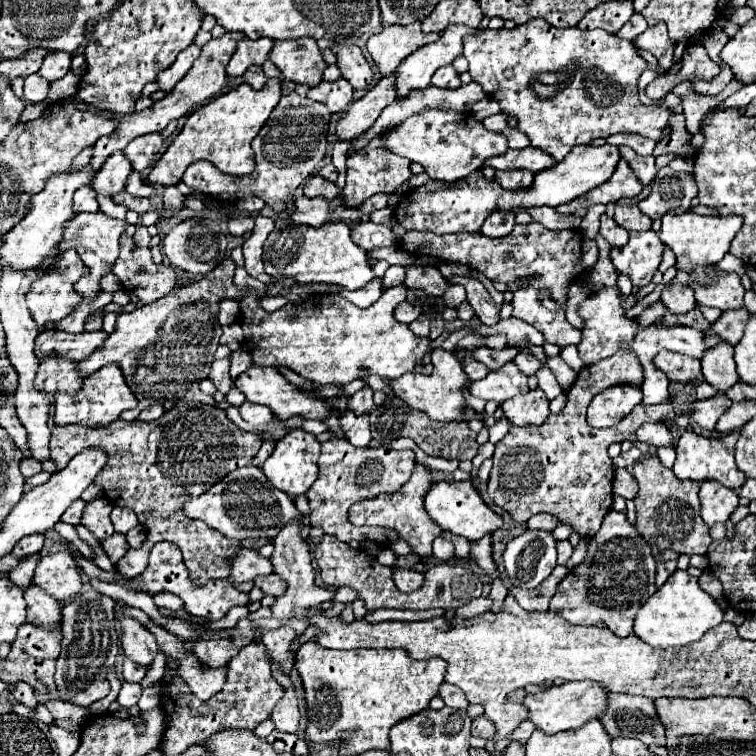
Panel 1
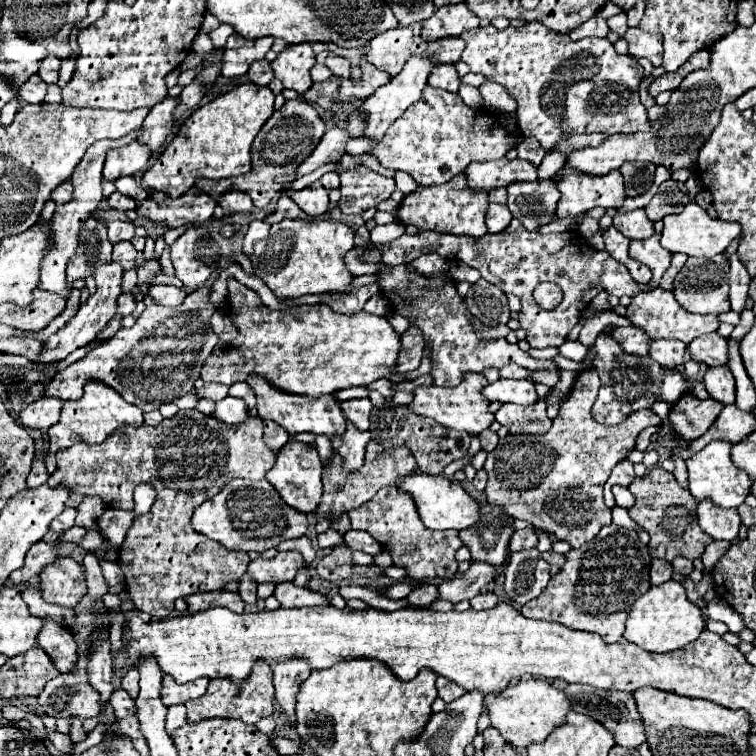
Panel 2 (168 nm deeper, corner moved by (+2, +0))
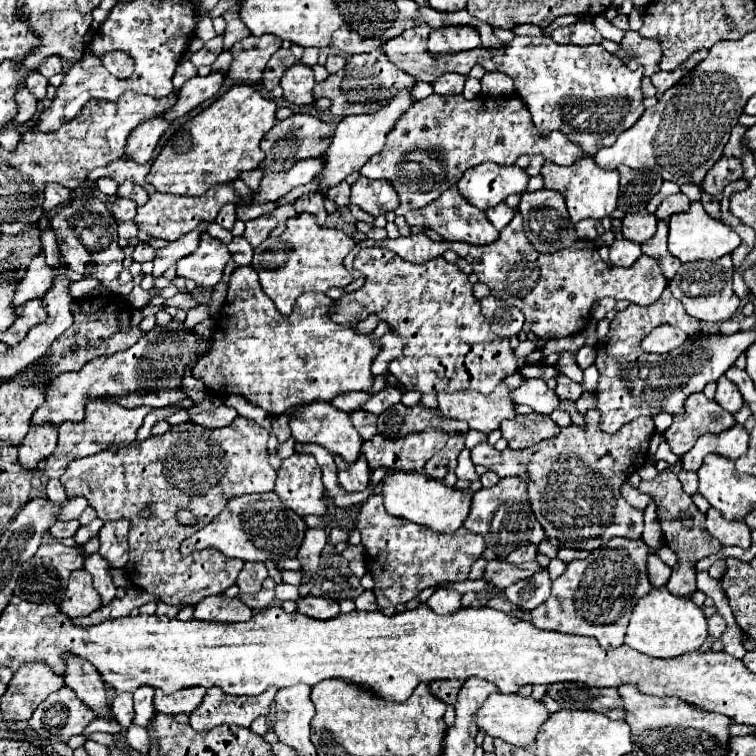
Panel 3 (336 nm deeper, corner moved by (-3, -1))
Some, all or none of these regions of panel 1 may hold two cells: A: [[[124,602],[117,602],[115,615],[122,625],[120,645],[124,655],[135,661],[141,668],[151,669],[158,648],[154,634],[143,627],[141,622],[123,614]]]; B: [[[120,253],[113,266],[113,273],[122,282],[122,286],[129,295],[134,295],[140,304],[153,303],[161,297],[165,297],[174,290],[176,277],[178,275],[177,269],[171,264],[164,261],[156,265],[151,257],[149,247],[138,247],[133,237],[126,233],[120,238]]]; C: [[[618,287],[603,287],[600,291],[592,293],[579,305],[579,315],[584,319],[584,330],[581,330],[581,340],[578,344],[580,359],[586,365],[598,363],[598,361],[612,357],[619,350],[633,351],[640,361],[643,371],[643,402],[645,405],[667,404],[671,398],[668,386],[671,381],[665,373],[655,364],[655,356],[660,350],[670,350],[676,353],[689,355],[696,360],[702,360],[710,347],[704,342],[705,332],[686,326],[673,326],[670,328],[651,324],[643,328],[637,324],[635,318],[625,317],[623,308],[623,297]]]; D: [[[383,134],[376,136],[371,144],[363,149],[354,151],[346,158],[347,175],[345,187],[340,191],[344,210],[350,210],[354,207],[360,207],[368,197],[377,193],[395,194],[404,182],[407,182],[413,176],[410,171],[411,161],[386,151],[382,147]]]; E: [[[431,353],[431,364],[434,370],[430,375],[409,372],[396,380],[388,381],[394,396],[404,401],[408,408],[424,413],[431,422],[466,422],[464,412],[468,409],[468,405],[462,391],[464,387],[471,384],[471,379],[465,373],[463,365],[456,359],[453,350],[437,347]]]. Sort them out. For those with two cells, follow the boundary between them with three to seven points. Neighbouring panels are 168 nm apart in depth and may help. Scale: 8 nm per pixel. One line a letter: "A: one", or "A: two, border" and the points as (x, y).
A: one
B: one
C: one
D: one
E: one

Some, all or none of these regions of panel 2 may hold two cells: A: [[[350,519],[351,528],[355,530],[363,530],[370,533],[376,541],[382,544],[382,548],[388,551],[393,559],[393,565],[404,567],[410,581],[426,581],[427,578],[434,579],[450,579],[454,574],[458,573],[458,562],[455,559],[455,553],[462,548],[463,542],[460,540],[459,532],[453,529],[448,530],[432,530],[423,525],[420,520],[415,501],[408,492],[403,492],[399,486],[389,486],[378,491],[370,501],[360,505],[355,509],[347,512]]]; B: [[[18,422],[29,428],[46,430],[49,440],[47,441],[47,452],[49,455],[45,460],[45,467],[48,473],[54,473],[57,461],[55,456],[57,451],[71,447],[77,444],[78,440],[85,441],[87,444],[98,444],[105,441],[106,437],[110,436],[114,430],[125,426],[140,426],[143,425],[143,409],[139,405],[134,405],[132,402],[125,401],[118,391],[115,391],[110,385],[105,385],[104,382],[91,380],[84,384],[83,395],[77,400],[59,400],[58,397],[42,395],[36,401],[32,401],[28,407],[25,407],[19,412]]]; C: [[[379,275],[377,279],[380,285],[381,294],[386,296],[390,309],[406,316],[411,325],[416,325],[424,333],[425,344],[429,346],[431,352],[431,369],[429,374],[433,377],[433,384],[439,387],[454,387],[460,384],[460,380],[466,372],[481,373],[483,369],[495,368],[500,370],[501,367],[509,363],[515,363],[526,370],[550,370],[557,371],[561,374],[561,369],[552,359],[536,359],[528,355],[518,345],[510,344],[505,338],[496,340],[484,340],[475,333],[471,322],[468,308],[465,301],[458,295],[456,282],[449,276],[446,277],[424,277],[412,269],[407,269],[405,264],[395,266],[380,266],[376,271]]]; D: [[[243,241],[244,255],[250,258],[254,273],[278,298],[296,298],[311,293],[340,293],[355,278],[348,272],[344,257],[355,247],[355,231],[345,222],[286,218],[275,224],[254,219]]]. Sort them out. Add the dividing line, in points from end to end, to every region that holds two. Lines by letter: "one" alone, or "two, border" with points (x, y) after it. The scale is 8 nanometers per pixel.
A: one
B: two, border (64, 400), (57, 420), (46, 430)
C: one
D: two, border (271, 224), (266, 236), (259, 239), (253, 245), (250, 258)

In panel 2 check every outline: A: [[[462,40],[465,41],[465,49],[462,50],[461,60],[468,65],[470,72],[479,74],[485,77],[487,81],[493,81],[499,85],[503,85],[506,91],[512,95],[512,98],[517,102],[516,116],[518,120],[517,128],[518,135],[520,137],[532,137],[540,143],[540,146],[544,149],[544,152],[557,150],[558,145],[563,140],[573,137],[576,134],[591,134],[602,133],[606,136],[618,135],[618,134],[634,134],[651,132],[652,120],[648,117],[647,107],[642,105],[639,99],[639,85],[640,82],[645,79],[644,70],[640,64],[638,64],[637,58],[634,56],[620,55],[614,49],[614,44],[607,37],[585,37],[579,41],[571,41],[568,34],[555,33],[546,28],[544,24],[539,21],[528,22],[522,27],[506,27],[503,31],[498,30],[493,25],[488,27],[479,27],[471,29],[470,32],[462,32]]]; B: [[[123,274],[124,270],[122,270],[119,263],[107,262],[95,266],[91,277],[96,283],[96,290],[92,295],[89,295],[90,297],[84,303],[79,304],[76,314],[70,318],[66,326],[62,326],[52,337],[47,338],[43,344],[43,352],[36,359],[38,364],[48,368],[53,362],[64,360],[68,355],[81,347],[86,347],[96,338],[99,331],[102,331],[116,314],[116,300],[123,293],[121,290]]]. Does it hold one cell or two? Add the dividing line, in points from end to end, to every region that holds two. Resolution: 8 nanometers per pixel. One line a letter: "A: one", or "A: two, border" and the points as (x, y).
A: one
B: one

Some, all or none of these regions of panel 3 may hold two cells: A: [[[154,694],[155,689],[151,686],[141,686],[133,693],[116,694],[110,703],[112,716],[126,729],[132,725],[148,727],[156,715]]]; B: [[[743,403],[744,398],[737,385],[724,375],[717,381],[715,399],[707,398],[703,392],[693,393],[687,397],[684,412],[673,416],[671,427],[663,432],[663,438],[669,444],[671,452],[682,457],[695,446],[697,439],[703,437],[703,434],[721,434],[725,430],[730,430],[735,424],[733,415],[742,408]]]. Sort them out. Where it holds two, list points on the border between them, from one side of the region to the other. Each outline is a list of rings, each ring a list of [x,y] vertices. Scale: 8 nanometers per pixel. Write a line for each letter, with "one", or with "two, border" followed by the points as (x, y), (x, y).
A: two, border (132, 693), (133, 709), (132, 724)
B: two, border (714, 401), (724, 408), (734, 414)

